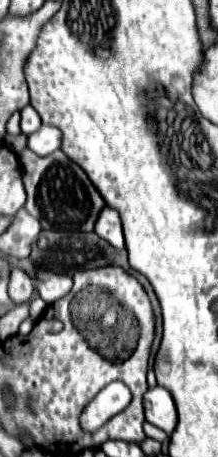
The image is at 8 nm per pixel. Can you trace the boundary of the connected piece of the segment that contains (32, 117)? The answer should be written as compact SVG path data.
M27 105L27 107L21 111L21 131L23 131L23 135L35 133L39 127L41 127L41 119L39 119L37 111L35 111L31 105Z

